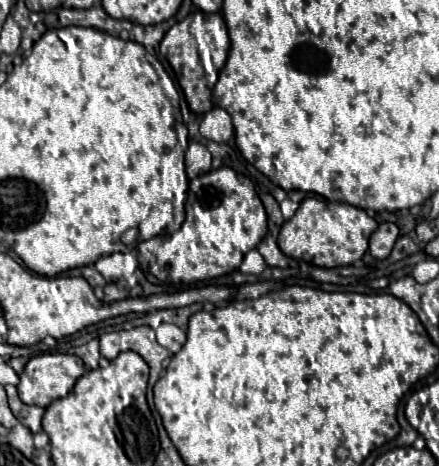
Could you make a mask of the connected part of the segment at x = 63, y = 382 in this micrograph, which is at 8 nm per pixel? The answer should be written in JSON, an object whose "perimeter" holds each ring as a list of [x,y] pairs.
{"perimeter":[[[44,353],[32,357],[20,375],[18,383],[18,395],[26,405],[38,405],[38,407],[48,407],[54,399],[66,397],[72,389],[76,379],[84,373],[84,363],[76,355],[64,355],[64,353]]]}

